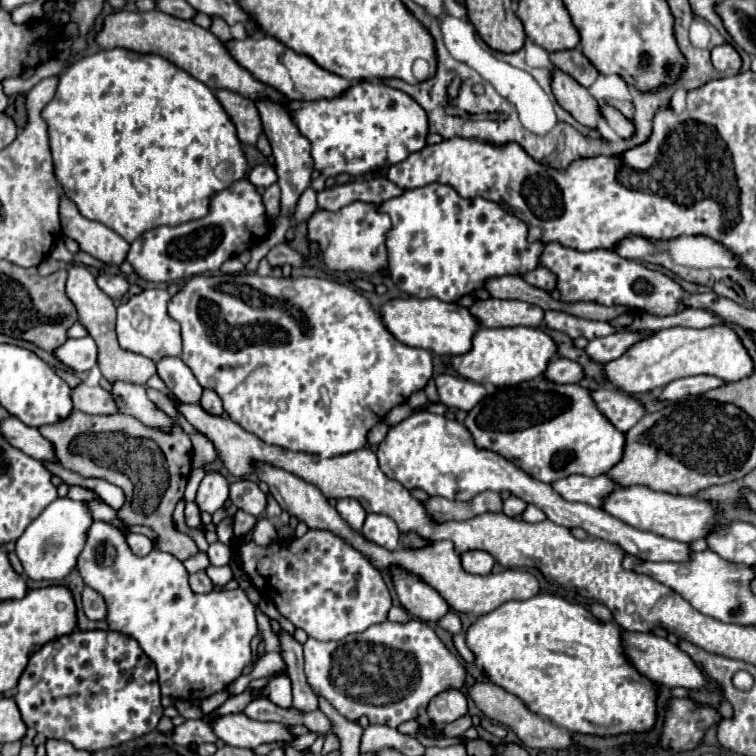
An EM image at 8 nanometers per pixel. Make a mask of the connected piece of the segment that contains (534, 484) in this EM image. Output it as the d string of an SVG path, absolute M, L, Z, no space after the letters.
M418 412L402 420L400 424L392 426L388 436L378 446L378 462L382 472L398 480L404 488L420 488L430 496L444 496L448 500L472 500L476 494L484 490L494 492L510 492L518 498L522 498L528 504L538 506L548 520L554 524L566 526L566 528L584 528L590 536L602 538L606 542L618 544L626 554L632 554L640 560L652 560L652 562L682 562L688 558L690 548L686 542L676 542L670 538L660 538L658 534L636 530L618 518L610 516L604 510L592 510L592 506L576 504L564 500L560 494L552 490L550 484L544 484L532 476L528 476L524 470L508 462L504 456L478 448L474 444L472 434L462 422L448 420L446 416L438 416L434 412Z

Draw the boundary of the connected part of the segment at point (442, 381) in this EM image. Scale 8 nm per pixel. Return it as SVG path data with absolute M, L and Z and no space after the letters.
M440 374L436 378L436 388L442 404L466 412L472 410L486 396L486 388L482 384L452 374Z

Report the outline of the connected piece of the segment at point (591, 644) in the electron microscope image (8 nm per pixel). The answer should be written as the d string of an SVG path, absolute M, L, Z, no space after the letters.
M536 594L528 600L510 600L510 602L504 602L500 608L476 618L476 622L470 624L470 628L466 630L466 644L468 648L472 650L474 654L474 664L480 666L484 670L484 674L494 682L498 684L500 688L504 688L506 692L518 696L526 708L534 714L540 714L548 720L552 720L556 726L568 730L568 732L578 732L578 734L592 734L592 736L618 736L618 734L638 734L638 732L648 732L654 728L656 724L656 696L658 696L658 686L648 680L646 676L642 676L628 660L626 652L624 652L624 646L622 646L622 628L616 624L616 622L602 622L598 618L592 616L590 610L586 610L584 606L580 604L572 604L560 596L554 596L554 594Z

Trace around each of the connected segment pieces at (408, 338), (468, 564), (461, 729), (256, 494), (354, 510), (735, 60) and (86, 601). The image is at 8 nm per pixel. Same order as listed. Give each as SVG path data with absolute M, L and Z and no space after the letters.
M396 298L384 304L382 318L386 328L406 346L416 346L442 356L460 356L470 352L472 338L480 328L480 322L460 304L448 304L438 298Z
M470 550L462 554L462 566L470 574L480 574L480 576L490 574L494 562L496 560L488 552L482 552L482 550Z
M466 714L466 716L462 716L462 718L458 718L458 720L454 720L454 722L450 722L450 724L446 724L444 726L444 736L462 736L468 728L472 726L472 718Z
M238 480L230 484L230 500L236 508L256 516L266 508L266 494L252 480Z
M342 498L342 500L338 500L336 510L338 510L338 514L340 514L354 530L360 530L360 526L364 524L366 510L362 508L362 504L360 504L358 500L354 500L354 498Z
M722 44L722 46L714 46L710 52L712 58L712 66L720 72L720 74L738 74L742 60L740 54L734 50L734 46L730 44Z
M88 586L82 592L82 608L90 620L104 620L106 618L106 606L104 606L102 596Z

